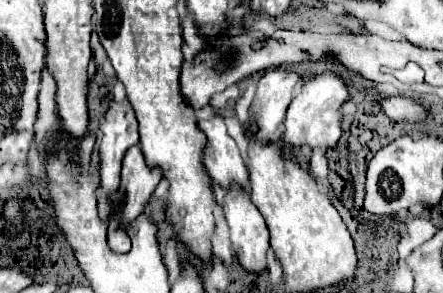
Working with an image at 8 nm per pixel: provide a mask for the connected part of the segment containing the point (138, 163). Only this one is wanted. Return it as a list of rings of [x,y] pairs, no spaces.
[[[133,145],[125,157],[123,157],[123,169],[121,169],[121,207],[119,207],[119,213],[115,213],[115,217],[111,219],[111,229],[109,229],[109,247],[115,251],[115,253],[127,253],[131,249],[131,241],[125,233],[125,227],[145,209],[151,193],[155,191],[157,183],[161,179],[161,169],[155,169],[155,167],[149,167],[145,163],[145,157],[139,149],[139,145]]]

